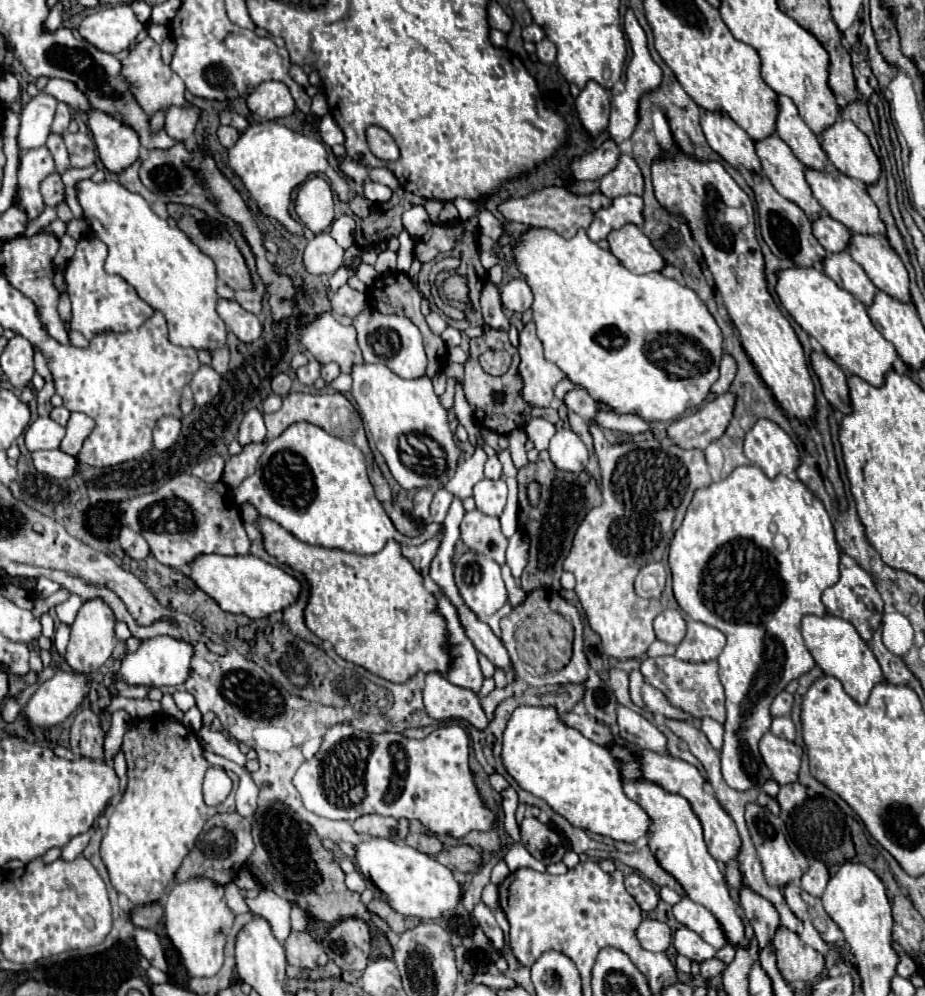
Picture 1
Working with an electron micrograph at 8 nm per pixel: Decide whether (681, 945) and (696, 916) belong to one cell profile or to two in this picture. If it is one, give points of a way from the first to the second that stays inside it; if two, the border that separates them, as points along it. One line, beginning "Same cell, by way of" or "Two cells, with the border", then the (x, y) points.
Two cells, with the border (681, 926), (688, 927), (696, 932), (702, 940), (705, 940), (717, 951)

